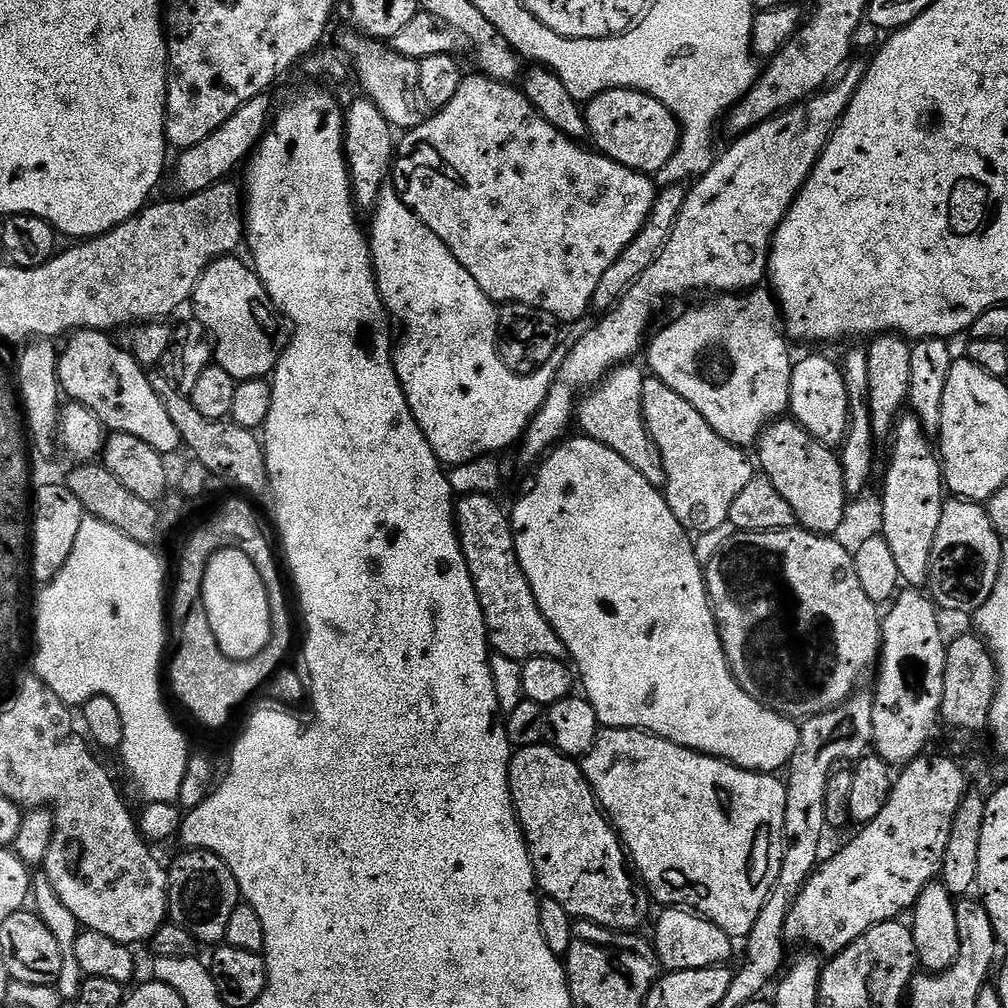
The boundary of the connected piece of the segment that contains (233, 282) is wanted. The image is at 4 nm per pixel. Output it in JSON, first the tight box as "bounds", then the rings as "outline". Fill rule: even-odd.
{"bounds":[190,255,290,381],"outline":[[[230,255],[216,260],[209,268],[204,271],[198,286],[194,290],[190,301],[190,308],[193,308],[195,319],[207,326],[212,333],[214,341],[214,360],[230,374],[230,378],[236,381],[241,380],[263,380],[271,377],[275,372],[280,355],[288,347],[290,339],[289,329],[286,327],[286,321],[276,310],[272,303],[270,294],[266,286],[260,281],[260,277],[247,263],[236,260],[235,255]]]}

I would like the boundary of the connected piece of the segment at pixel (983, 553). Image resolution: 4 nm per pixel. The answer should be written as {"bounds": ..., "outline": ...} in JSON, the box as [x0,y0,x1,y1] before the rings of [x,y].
{"bounds":[926,499,1002,614],"outline":[[[945,499],[942,522],[938,522],[938,534],[934,534],[932,565],[926,585],[937,609],[945,613],[975,614],[986,602],[986,598],[990,598],[998,582],[998,570],[1001,566],[1002,538],[996,533],[994,526],[990,526],[987,507],[974,500]]]}

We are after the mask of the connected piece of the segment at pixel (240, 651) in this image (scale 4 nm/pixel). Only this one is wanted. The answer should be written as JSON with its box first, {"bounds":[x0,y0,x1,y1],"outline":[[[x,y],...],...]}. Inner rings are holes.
{"bounds":[200,548,272,661],"outline":[[[222,548],[216,552],[206,566],[200,599],[205,604],[211,629],[214,630],[222,653],[236,661],[244,661],[254,658],[258,654],[262,654],[262,650],[266,650],[272,637],[272,610],[268,601],[268,591],[262,582],[260,571],[246,553],[237,548]]]}

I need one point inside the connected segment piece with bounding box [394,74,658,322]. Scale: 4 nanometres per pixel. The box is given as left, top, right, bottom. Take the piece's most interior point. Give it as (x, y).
(536, 218)

